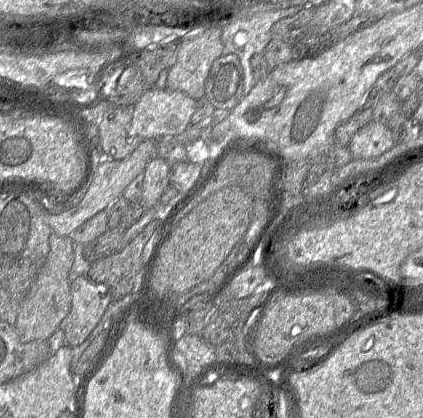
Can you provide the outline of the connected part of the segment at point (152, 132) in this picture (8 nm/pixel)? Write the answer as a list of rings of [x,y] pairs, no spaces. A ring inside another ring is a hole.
[[[156,87],[146,89],[133,106],[133,116],[128,124],[128,135],[137,141],[180,137],[189,126],[195,108],[196,100],[184,92]]]

